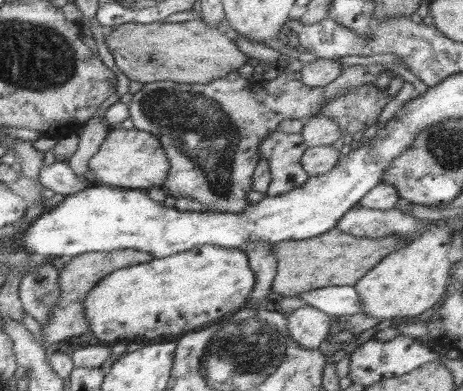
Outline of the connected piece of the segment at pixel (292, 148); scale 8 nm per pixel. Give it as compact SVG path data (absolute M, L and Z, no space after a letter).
M276 130L261 142L258 155L270 166L267 196L285 194L301 187L309 178L301 164L308 147L301 134L286 134Z

